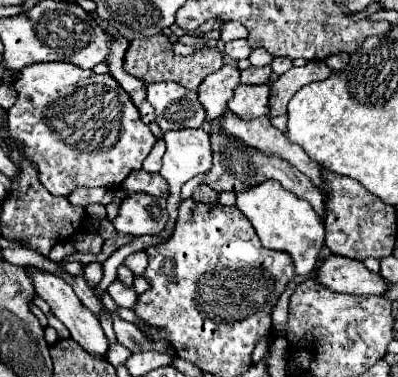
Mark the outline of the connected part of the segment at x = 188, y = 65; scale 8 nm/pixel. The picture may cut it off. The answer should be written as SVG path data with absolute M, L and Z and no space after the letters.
M157 34L157 36L153 36L153 38L133 40L133 42L129 44L129 48L127 48L125 64L123 64L123 68L125 68L131 76L143 80L145 84L173 80L173 82L183 84L183 86L189 88L189 90L197 90L199 84L205 80L205 76L209 76L211 72L219 70L221 66L223 66L223 56L221 56L219 50L197 50L197 52L191 54L191 56L175 56L169 38L163 36L163 34Z

